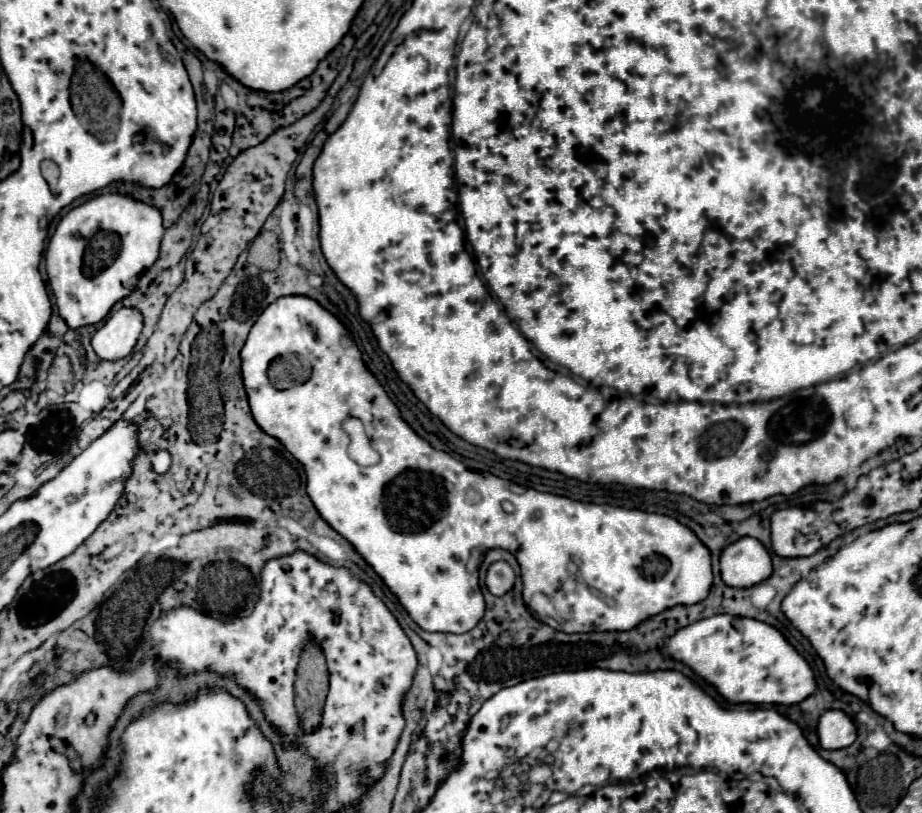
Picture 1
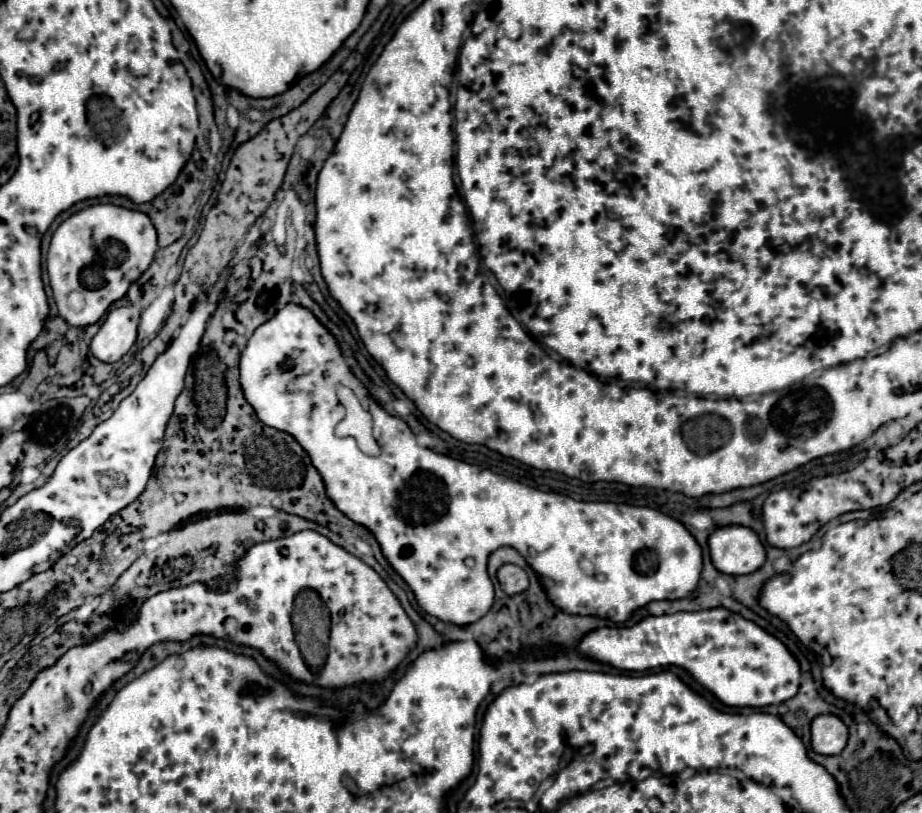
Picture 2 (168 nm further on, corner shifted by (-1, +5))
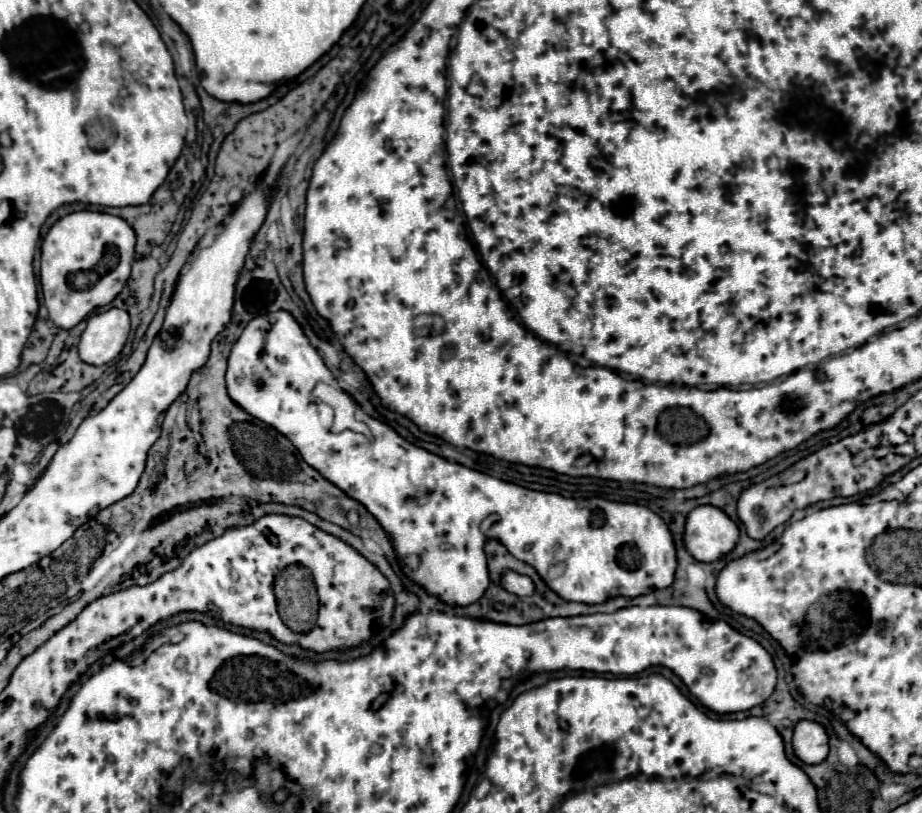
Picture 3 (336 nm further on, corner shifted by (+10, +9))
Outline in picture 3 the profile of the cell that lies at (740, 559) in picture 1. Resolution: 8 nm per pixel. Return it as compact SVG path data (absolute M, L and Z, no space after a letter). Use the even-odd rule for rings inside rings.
M698 505L686 515L684 547L696 561L716 561L738 541L736 523L718 507Z

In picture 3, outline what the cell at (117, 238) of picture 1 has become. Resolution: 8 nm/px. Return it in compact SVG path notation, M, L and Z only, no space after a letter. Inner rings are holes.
M76 211L58 219L46 233L41 244L41 267L39 284L48 315L60 329L76 327L90 311L108 305L126 285L130 277L130 263L134 259L134 231L124 219L108 213Z

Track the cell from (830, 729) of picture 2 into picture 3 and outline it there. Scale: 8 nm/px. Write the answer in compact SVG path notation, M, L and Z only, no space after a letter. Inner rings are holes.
M800 721L794 727L792 747L794 747L794 755L802 763L816 765L822 763L828 755L828 735L820 723Z

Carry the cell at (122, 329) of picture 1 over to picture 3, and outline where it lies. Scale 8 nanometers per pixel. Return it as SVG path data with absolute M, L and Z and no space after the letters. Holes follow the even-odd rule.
M124 309L92 315L80 337L78 353L88 365L106 365L120 355L130 337L130 317Z

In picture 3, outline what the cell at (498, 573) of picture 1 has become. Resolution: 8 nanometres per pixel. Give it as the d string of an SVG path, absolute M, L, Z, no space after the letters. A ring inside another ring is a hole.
M508 571L502 577L502 585L506 591L510 591L518 597L528 597L528 595L536 593L536 585L532 583L532 579L526 575L514 575L514 571Z

